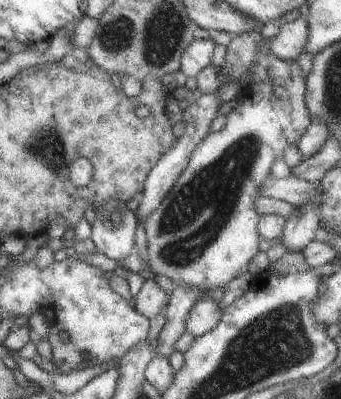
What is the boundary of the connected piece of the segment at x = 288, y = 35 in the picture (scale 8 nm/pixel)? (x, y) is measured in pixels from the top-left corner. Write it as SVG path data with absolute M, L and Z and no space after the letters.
M304 18L286 22L270 38L268 52L284 62L296 62L306 46L306 36L308 36L308 24Z

